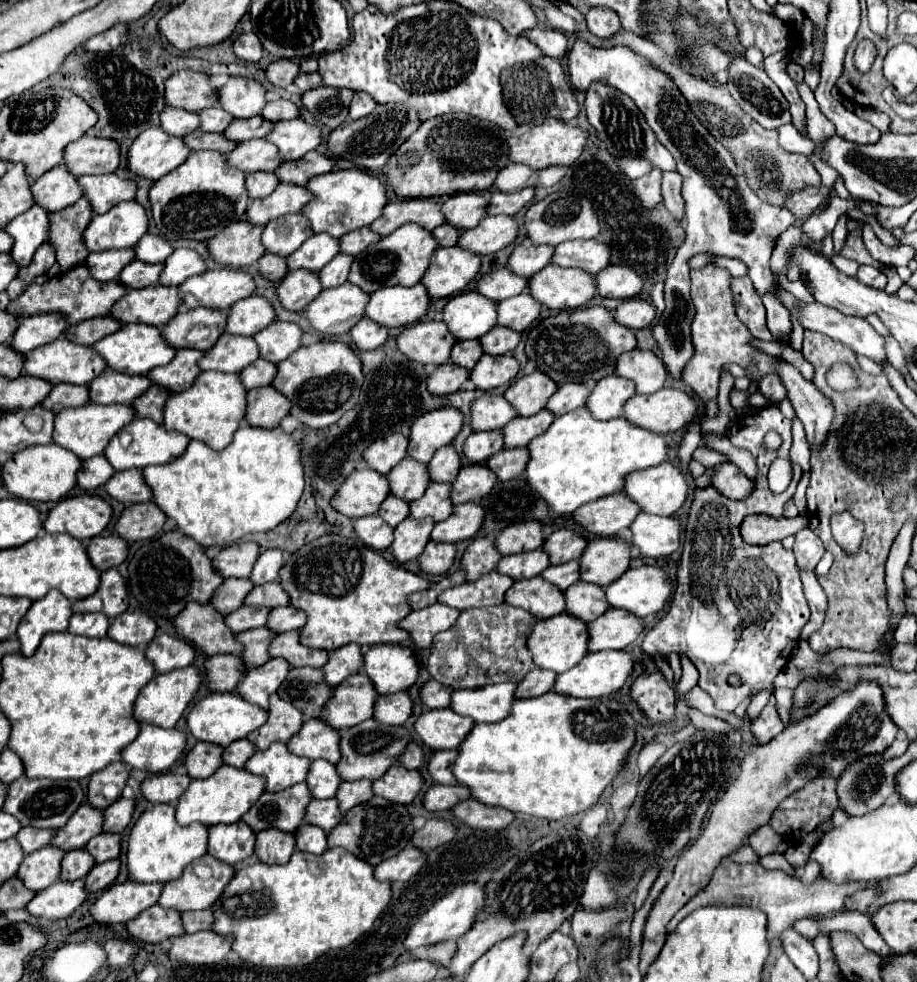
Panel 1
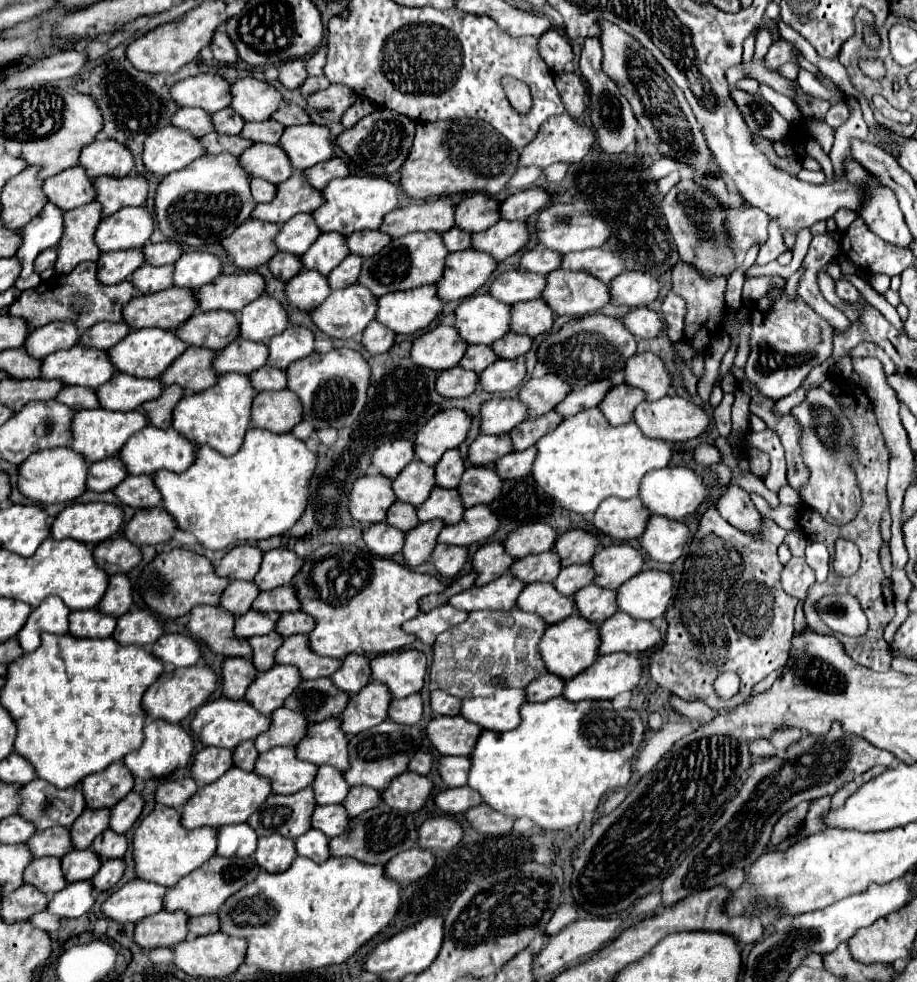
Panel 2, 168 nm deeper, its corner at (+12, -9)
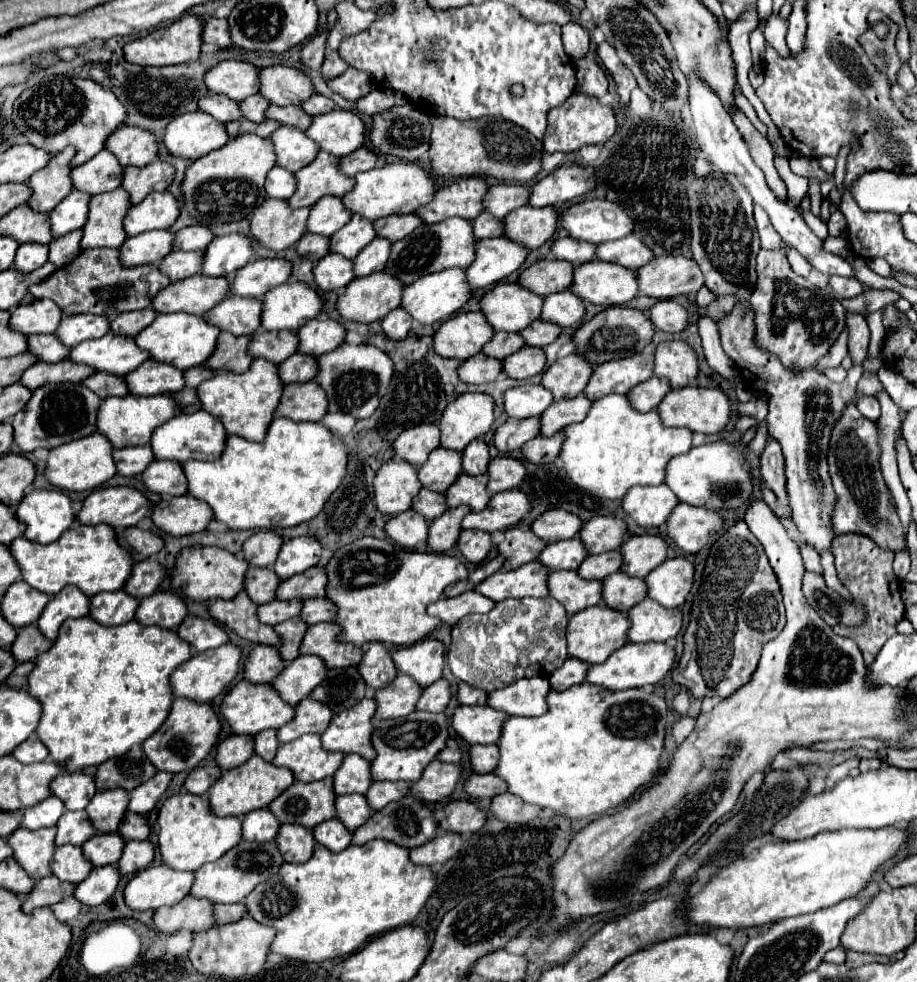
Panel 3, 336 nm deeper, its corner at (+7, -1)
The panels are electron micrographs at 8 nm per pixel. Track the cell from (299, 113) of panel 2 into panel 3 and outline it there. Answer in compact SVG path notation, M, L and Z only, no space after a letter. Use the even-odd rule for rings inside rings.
M314 94L312 98L308 98L308 102L302 104L302 108L304 108L308 114L318 116L318 114L324 114L324 112L332 112L332 110L336 108L336 104L334 104L330 98L322 96L322 94Z

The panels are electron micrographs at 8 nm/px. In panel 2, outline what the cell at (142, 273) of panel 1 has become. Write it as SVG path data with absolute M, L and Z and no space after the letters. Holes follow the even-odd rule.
M139 266L129 282L141 292L151 294L165 290L171 286L171 266Z

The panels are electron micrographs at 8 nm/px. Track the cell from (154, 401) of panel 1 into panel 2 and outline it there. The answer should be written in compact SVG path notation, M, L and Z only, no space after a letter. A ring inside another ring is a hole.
M167 386L163 388L161 396L143 404L141 410L145 412L145 418L151 426L155 428L169 428L171 424L171 412L175 408L175 404L179 402L179 398L183 396L185 392L179 388L179 386Z

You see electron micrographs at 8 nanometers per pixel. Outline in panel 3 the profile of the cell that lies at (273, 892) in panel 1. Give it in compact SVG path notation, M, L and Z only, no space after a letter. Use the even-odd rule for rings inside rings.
M372 840L370 846L348 846L348 850L342 852L330 852L324 846L316 846L308 862L284 864L276 880L268 880L248 894L248 916L256 918L260 924L276 928L278 934L272 942L272 952L276 954L302 962L344 958L356 952L372 936L414 924L416 916L426 906L426 900L436 888L436 874L430 866L412 864L408 854L408 848L388 840Z

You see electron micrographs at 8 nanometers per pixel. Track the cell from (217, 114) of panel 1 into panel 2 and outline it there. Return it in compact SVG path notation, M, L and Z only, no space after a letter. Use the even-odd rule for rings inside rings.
M225 108L225 110L219 110L217 114L213 114L211 120L213 120L215 132L219 132L219 134L229 134L229 136L239 134L239 130L241 130L243 124L245 124L243 118L239 118L237 114L229 114L227 108Z

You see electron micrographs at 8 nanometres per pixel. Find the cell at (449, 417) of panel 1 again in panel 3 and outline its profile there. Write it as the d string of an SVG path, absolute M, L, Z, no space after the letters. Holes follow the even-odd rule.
M464 392L452 400L440 420L440 444L450 450L464 450L472 440L484 436L494 422L494 400L488 394Z

